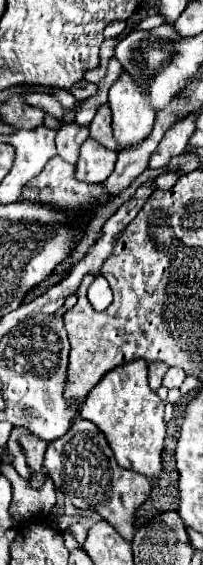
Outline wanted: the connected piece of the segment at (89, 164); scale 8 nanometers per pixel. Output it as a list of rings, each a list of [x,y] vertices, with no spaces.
[[[92,137],[86,139],[86,143],[82,143],[82,147],[80,147],[80,157],[76,163],[74,177],[84,183],[104,183],[110,177],[110,173],[114,171],[116,155],[118,153],[106,151]]]

